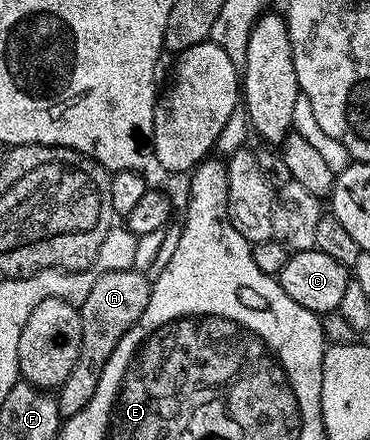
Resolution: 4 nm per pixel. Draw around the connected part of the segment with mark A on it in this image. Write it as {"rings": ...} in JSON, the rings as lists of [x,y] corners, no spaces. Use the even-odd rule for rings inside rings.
{"rings":[[[120,270],[107,272],[95,280],[87,300],[79,304],[81,316],[81,347],[79,360],[75,360],[75,368],[71,368],[71,376],[56,391],[55,397],[62,415],[68,416],[79,412],[95,396],[95,388],[99,388],[99,376],[111,360],[111,352],[127,336],[127,332],[143,316],[143,308],[147,308],[147,300],[153,291],[148,273],[140,270]]]}

